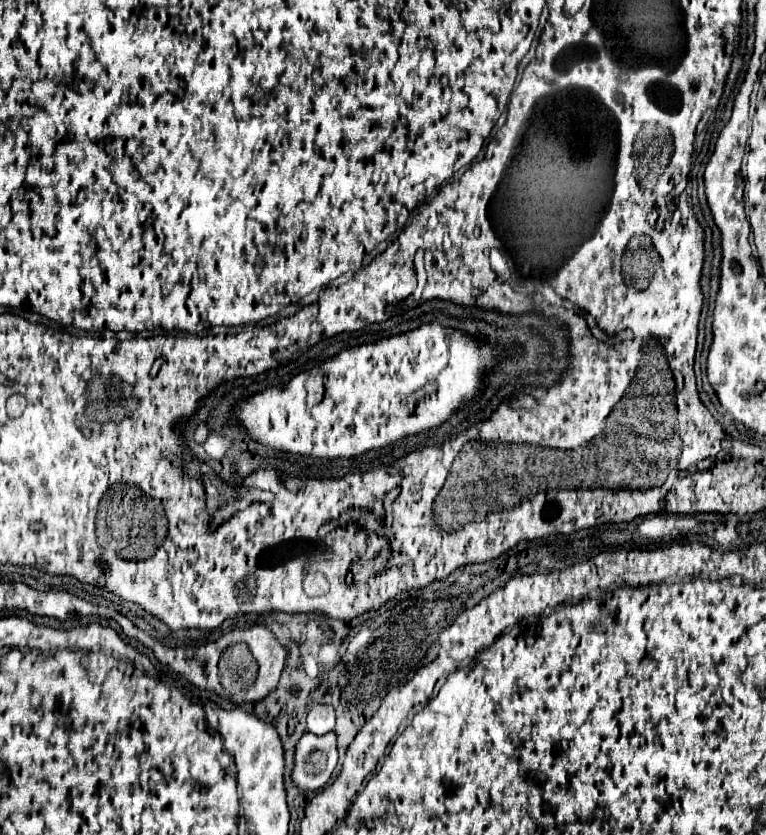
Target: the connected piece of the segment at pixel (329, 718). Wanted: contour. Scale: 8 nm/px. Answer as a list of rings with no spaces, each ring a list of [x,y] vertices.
[[[317,704],[307,716],[307,732],[327,734],[335,728],[335,708],[331,704]]]

